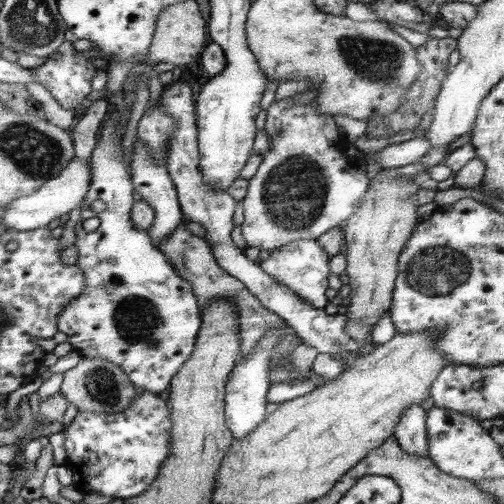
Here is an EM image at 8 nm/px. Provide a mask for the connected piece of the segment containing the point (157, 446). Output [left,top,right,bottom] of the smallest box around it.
[62,390,173,499]

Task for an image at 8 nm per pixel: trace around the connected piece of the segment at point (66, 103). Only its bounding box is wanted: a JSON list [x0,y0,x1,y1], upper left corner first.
[30,42,97,110]

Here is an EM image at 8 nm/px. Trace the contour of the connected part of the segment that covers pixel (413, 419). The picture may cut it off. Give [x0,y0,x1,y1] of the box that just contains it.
[393,404,429,456]

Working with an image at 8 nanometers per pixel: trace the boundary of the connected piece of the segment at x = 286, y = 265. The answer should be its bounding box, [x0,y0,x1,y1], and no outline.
[260,240,330,309]

